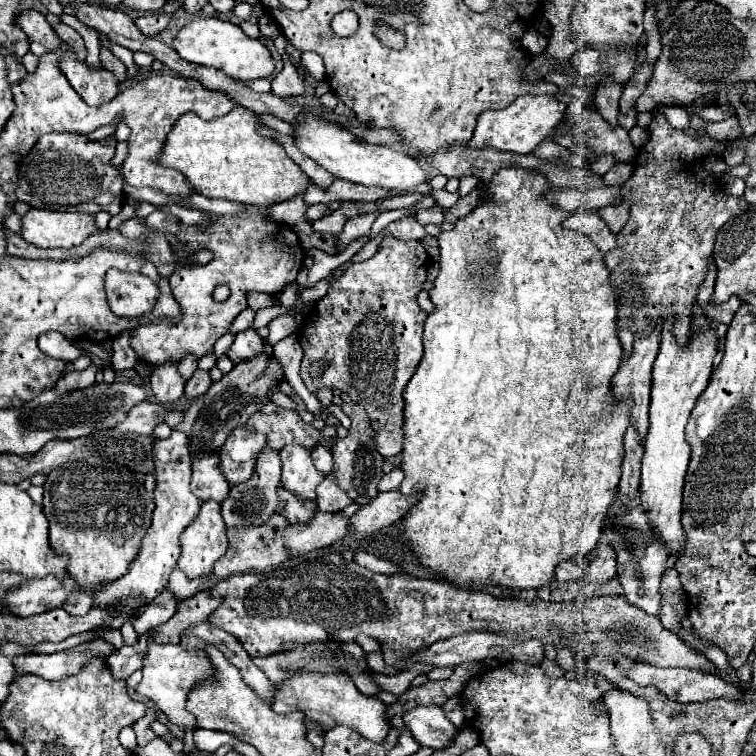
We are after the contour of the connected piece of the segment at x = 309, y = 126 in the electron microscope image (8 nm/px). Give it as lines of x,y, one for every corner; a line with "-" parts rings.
306,111
306,117
302,117
302,125
294,125
294,141
300,153
314,159
320,167
330,171
338,179
346,179
360,185
378,185
384,189
396,189
396,191
408,191
420,183
426,181
426,171
420,167
420,163
406,153
398,153
394,149
386,149
380,145
366,145
366,141
358,139
348,129
342,129
340,125
334,125
312,111

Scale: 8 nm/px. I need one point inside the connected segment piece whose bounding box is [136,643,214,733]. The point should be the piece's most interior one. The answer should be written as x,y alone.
170,671

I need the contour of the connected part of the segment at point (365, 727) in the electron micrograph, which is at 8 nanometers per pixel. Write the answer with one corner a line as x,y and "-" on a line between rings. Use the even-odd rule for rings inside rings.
298,671
284,683
276,685
276,697
272,709
276,713
292,713
294,709
298,709
306,715
308,721
314,721
328,729
336,725
346,725
370,741
384,741
386,733
390,731
390,721
386,719
386,705
378,697
362,695
356,689
354,681
344,673
320,675

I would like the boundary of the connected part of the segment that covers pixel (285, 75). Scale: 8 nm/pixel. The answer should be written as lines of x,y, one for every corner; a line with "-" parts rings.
286,61
284,69
272,79
272,93
278,97
304,93
304,81
300,79
296,67
290,61

